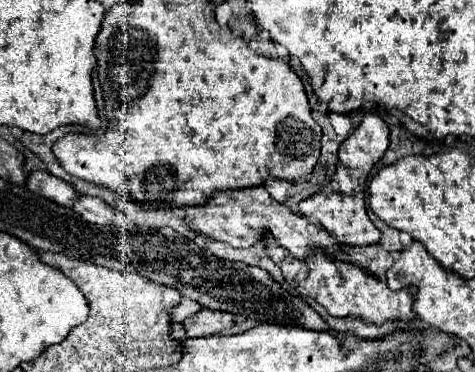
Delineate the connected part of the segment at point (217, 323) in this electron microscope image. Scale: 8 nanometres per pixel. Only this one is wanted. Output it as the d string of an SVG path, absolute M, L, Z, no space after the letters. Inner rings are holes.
M202 309L196 315L184 319L182 325L186 329L186 337L208 337L234 327L234 315L226 311L218 313L214 309Z

